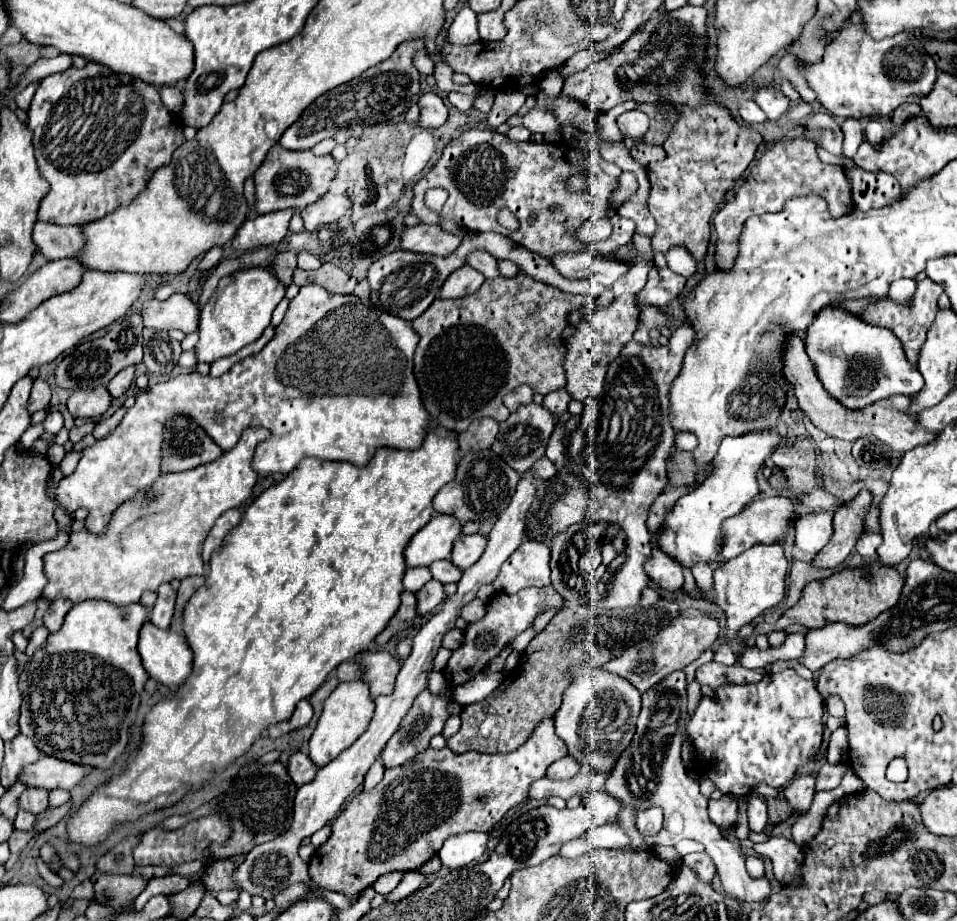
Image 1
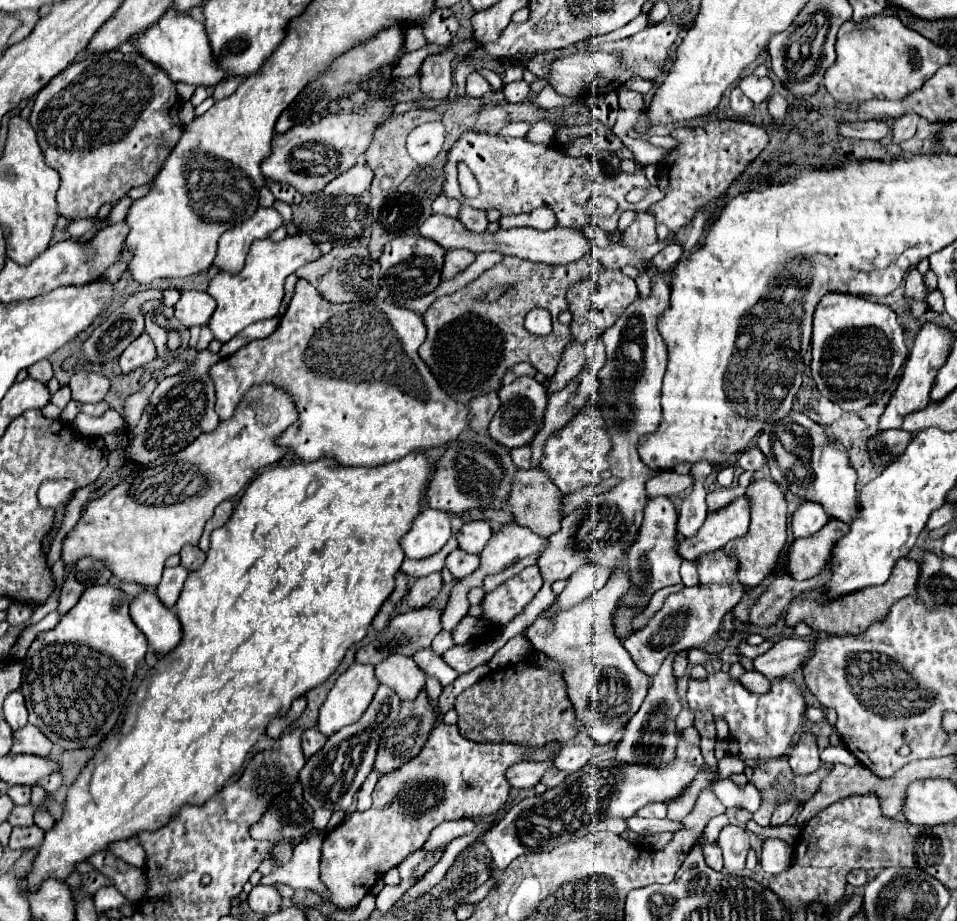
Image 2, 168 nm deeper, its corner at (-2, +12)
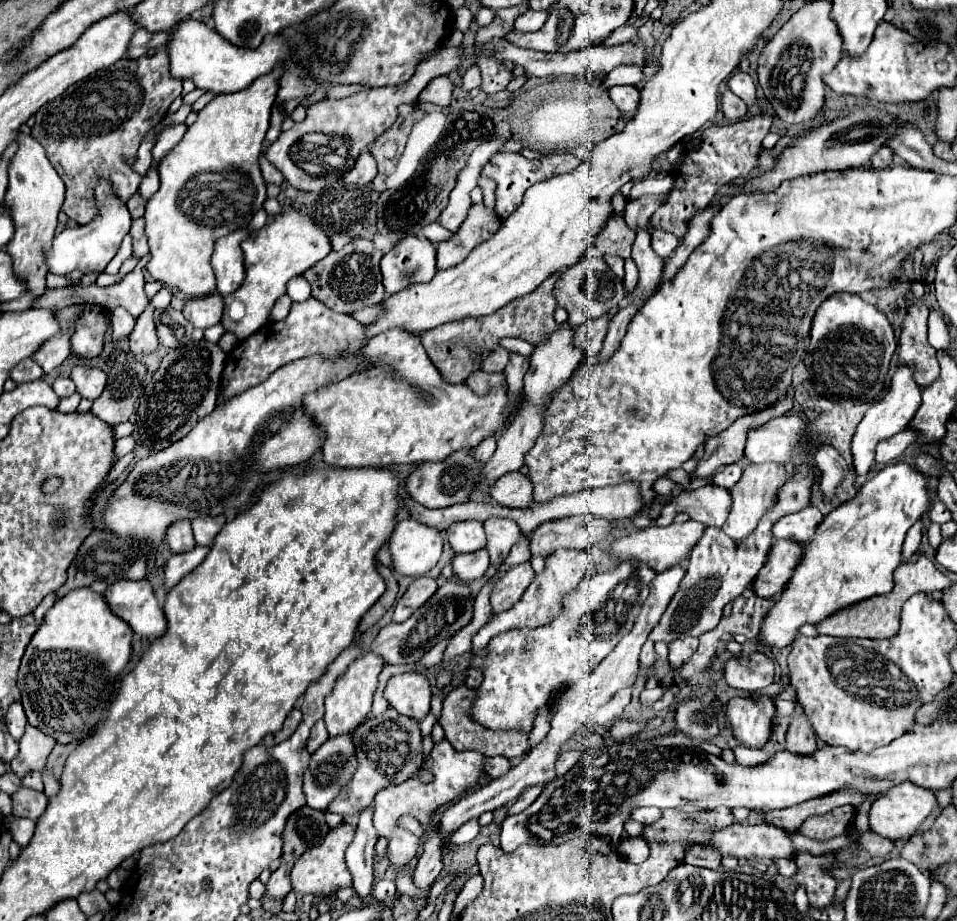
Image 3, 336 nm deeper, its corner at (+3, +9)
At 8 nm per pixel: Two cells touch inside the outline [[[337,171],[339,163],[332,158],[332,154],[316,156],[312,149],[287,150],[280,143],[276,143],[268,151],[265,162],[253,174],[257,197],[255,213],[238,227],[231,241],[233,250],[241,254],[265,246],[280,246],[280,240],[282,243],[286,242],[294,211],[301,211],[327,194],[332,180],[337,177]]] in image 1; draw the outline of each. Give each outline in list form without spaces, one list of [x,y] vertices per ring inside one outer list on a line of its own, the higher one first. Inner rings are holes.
[[[280,143],[270,148],[265,162],[253,174],[257,201],[255,215],[267,214],[280,210],[293,209],[301,211],[327,194],[330,184],[339,171],[339,163],[332,154],[316,156],[312,149],[287,150]]]
[[[293,209],[250,215],[238,227],[231,241],[233,250],[241,254],[265,246],[280,246],[280,240],[282,243],[286,242],[286,237],[290,233],[289,223],[292,215]]]

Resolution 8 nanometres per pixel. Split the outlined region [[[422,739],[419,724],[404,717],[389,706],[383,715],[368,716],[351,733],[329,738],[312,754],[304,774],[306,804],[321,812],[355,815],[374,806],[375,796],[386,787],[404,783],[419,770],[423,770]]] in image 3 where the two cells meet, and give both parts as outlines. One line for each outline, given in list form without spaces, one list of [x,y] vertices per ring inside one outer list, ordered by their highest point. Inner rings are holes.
[[[389,706],[383,715],[368,716],[351,732],[357,767],[352,779],[341,787],[327,811],[339,815],[355,815],[374,806],[375,796],[386,787],[404,783],[423,770],[422,739],[419,724]]]
[[[351,733],[327,739],[312,754],[309,767],[305,770],[304,792],[306,804],[312,809],[326,812],[329,804],[333,802],[333,799],[337,798],[341,787],[344,787],[349,779],[352,779],[356,767],[357,759]]]

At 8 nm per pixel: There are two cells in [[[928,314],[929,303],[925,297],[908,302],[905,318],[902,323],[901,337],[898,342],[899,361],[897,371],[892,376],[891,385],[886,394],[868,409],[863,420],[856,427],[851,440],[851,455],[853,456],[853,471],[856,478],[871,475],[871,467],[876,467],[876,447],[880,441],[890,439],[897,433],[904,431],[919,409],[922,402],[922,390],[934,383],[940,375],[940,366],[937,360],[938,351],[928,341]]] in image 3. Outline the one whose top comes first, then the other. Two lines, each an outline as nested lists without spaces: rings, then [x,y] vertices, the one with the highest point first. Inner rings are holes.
[[[925,297],[908,302],[898,342],[898,365],[912,367],[915,383],[923,388],[940,375],[938,351],[928,341],[929,303]]]
[[[899,366],[892,376],[891,385],[886,394],[868,409],[863,420],[856,427],[855,434],[851,440],[851,455],[853,456],[853,471],[856,478],[859,476],[871,475],[871,467],[876,467],[875,454],[876,447],[880,441],[890,439],[897,433],[904,431],[914,417],[914,413],[919,409],[922,402],[922,389],[913,379],[914,371],[912,367]]]

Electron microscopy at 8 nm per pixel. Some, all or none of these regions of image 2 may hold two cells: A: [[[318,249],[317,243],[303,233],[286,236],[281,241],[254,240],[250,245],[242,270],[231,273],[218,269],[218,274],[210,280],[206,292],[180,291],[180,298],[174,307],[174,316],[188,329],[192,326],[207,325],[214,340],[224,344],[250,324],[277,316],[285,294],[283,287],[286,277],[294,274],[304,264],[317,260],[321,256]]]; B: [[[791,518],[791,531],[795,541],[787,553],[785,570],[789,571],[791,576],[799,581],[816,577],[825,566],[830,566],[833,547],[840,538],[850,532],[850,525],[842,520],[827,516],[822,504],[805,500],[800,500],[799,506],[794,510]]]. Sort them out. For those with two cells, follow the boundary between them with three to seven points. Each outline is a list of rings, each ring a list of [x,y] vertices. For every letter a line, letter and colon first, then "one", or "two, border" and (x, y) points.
A: two, border (207, 291), (215, 302), (215, 308), (206, 322), (207, 324)
B: two, border (829, 517), (824, 526), (815, 533), (806, 537), (795, 538)

